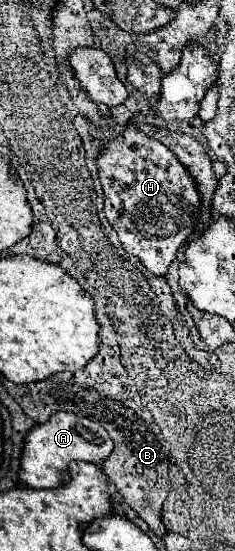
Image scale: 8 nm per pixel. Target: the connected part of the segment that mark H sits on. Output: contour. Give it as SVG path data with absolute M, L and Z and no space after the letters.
M129 125L121 137L113 139L101 151L97 163L105 193L105 217L117 231L125 251L139 257L139 261L143 261L147 271L151 271L153 275L167 275L167 267L175 259L179 245L191 237L201 215L201 199L193 177L189 177L189 171L170 149L161 142L139 133L133 125Z

